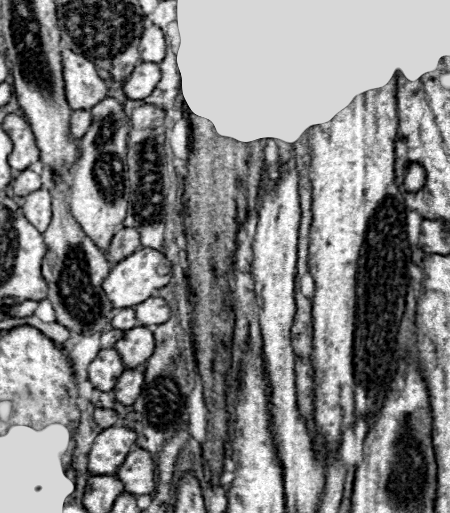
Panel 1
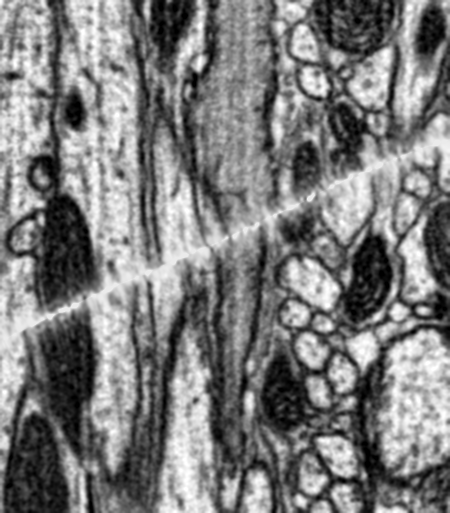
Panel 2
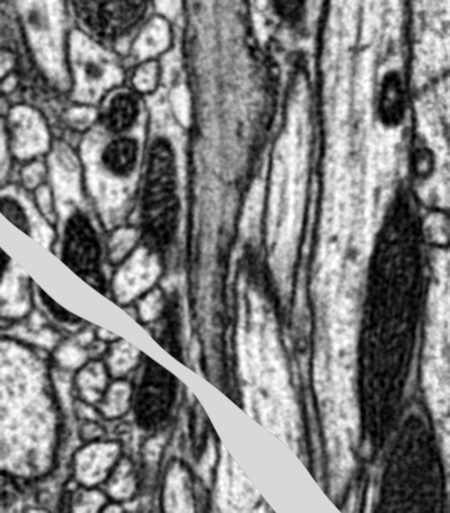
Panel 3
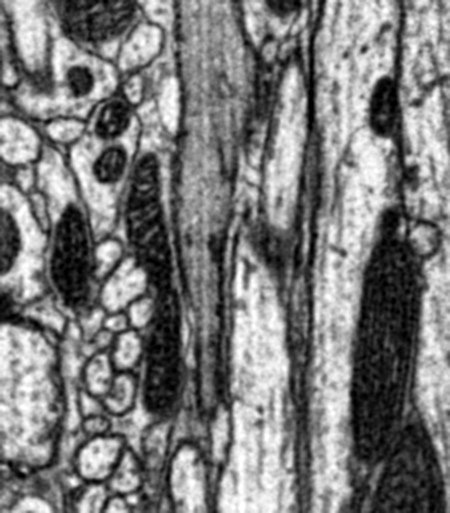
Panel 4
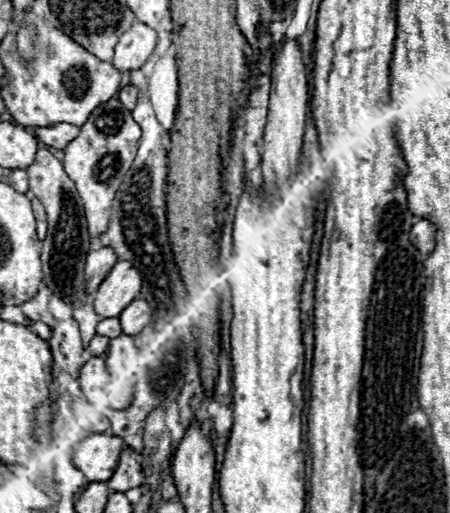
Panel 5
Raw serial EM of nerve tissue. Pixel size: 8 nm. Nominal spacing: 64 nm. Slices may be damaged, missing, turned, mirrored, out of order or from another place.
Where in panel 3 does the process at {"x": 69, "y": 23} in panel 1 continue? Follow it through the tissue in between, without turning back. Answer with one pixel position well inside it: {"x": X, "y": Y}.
{"x": 110, "y": 8}

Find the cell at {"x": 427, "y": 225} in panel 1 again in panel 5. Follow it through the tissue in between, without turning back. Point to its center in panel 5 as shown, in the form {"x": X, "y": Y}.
{"x": 423, "y": 236}

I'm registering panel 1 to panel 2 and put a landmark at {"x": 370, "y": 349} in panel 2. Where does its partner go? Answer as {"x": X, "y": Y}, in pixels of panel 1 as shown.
{"x": 74, "y": 347}

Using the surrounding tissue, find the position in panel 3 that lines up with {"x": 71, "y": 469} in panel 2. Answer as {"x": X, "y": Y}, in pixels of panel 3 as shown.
{"x": 379, "y": 461}

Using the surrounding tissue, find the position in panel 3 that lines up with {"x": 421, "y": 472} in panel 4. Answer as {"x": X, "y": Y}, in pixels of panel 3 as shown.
{"x": 424, "y": 469}

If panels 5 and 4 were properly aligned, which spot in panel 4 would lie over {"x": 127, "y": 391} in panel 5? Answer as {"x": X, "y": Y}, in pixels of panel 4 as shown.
{"x": 126, "y": 397}

